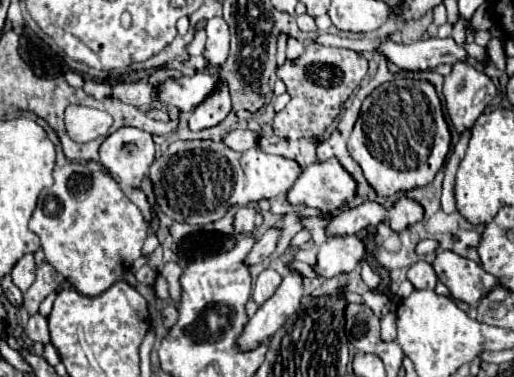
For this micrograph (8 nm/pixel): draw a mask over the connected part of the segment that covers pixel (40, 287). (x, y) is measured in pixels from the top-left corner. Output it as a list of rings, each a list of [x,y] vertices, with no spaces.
[[[41,262],[37,266],[37,272],[35,272],[35,282],[31,284],[31,288],[25,292],[25,300],[23,300],[23,308],[29,312],[29,314],[37,314],[39,310],[39,304],[53,292],[59,288],[59,284],[63,282],[63,276],[53,270],[51,264],[47,262]]]

